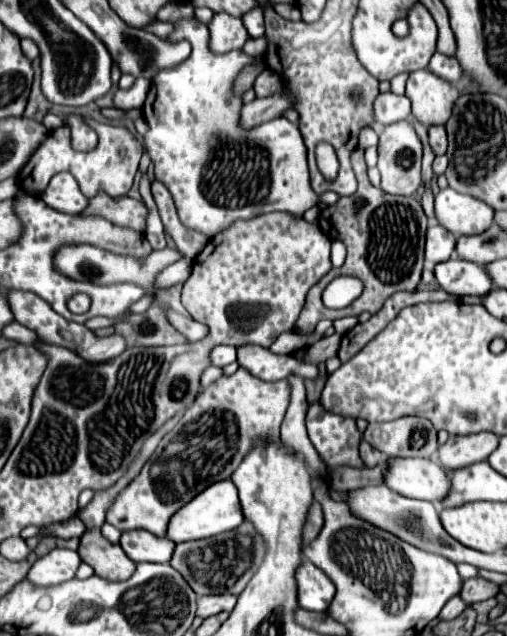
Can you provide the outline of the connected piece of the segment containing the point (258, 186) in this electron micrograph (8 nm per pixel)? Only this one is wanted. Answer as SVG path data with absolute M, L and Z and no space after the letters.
M197 18L177 20L167 40L187 40L193 50L189 58L183 60L183 64L177 64L175 68L163 68L157 72L157 76L153 76L151 90L143 104L143 118L149 130L143 134L141 144L155 166L155 178L169 188L183 224L207 236L215 236L235 220L255 218L265 212L283 210L295 216L303 216L305 210L317 204L317 194L309 184L307 150L299 126L289 122L285 116L263 122L251 130L245 130L239 124L243 98L235 92L235 80L249 64L267 68L265 58L247 56L243 50L231 50L225 54L211 52L209 26Z

